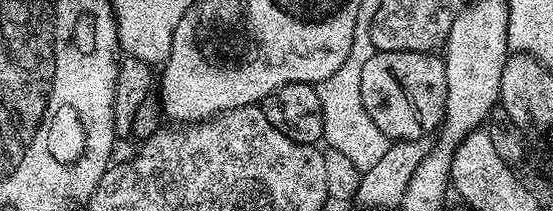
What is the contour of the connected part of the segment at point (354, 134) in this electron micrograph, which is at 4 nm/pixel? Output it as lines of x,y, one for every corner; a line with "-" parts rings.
358,27
354,31
354,43
350,47
350,55
346,55
346,61
338,67
338,71
334,71
334,75
330,75
318,85
327,148
342,151
342,154
354,163
354,167
361,171
379,163
390,144
388,137
378,131
374,119
366,115
366,107
362,107
362,67
373,51
370,35

